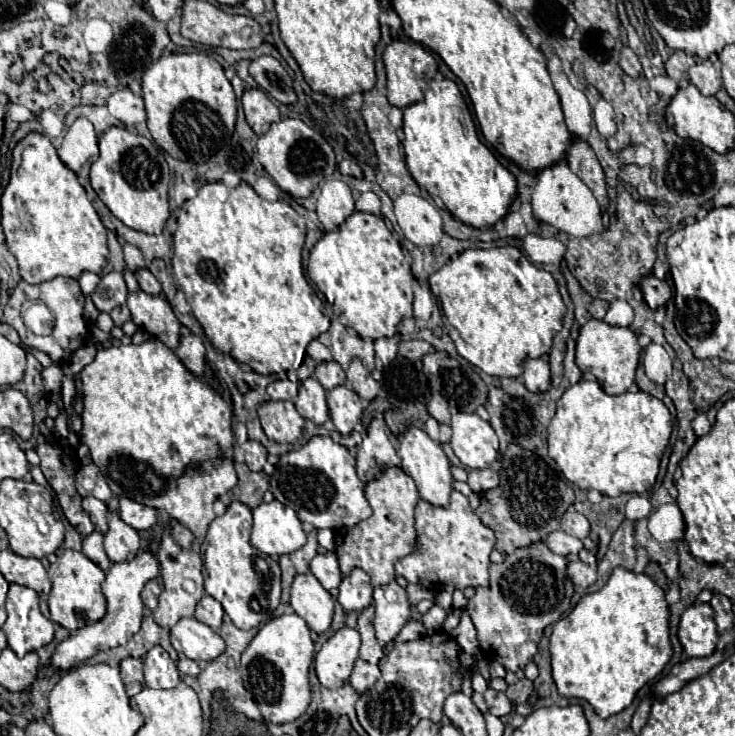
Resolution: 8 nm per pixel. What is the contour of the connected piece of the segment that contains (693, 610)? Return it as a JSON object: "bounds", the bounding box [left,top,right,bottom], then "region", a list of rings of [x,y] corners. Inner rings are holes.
{"bounds":[679,603,719,657],"region":[[[693,603],[681,615],[679,641],[689,657],[707,657],[715,651],[719,635],[709,603]]]}

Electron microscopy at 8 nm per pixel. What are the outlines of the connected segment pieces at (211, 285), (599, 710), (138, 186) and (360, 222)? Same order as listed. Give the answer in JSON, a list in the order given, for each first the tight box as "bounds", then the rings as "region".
[{"bounds":[173,181,330,382],"region":[[[221,181],[205,183],[197,197],[185,201],[179,209],[177,231],[173,235],[173,275],[177,287],[185,291],[187,303],[207,339],[221,353],[229,353],[235,361],[247,363],[255,373],[275,374],[295,382],[301,366],[308,366],[311,374],[319,364],[307,353],[307,343],[330,327],[321,299],[303,275],[303,245],[305,219],[283,201],[271,203],[261,199],[253,187],[243,181],[233,189]]]},{"bounds":[549,569,673,717],"region":[[[615,569],[603,589],[587,593],[567,617],[553,625],[549,651],[553,663],[553,681],[559,695],[587,701],[599,717],[621,713],[633,703],[637,691],[663,671],[673,655],[669,641],[669,605],[663,589],[657,587],[645,573],[635,575],[627,569]]]},{"bounds":[91,127,169,235],"region":[[[109,127],[99,137],[99,159],[91,165],[91,187],[107,209],[127,227],[143,233],[159,235],[169,219],[169,167],[163,151],[149,139],[127,131],[125,127]]]},{"bounds":[307,211,415,339],"region":[[[355,211],[335,231],[325,233],[311,249],[307,275],[363,339],[393,337],[401,321],[413,317],[415,277],[381,215]]]}]

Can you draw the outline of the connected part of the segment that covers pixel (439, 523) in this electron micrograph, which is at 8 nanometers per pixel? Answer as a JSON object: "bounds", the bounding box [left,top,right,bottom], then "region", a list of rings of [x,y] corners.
{"bounds":[395,491,495,591],"region":[[[459,491],[451,493],[447,507],[435,507],[427,501],[419,501],[415,507],[417,527],[417,551],[395,563],[395,573],[403,575],[407,583],[419,583],[431,591],[455,591],[465,587],[489,585],[489,553],[495,545],[495,535],[469,507],[469,501]]]}

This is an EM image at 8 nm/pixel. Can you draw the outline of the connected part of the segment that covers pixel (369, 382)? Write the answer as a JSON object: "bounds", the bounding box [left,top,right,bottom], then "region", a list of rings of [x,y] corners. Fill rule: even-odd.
{"bounds":[347,359,379,399],"region":[[[353,359],[349,369],[347,369],[347,381],[351,381],[353,385],[353,391],[361,397],[361,399],[375,399],[377,397],[377,391],[379,391],[379,383],[371,377],[371,371],[359,361],[359,359]]]}

